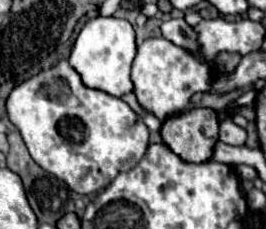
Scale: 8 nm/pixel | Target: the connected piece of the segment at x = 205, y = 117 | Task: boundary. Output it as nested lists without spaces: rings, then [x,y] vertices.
[[[188,109],[164,119],[160,135],[178,157],[188,163],[204,163],[218,141],[218,113],[212,109]]]

